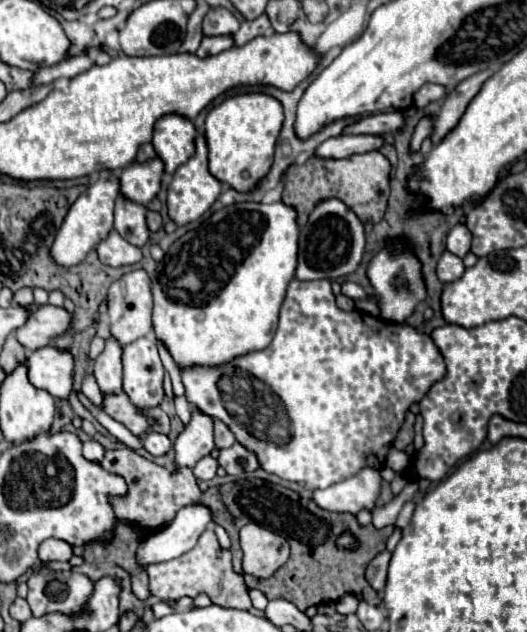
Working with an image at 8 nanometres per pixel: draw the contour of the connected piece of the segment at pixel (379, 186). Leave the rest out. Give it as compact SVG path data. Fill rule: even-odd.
M370 151L364 155L354 155L346 159L318 159L308 157L304 165L292 165L284 177L284 203L292 205L298 211L298 225L308 221L308 215L324 199L344 201L362 223L378 223L384 217L388 201L388 177L390 161L380 151Z

